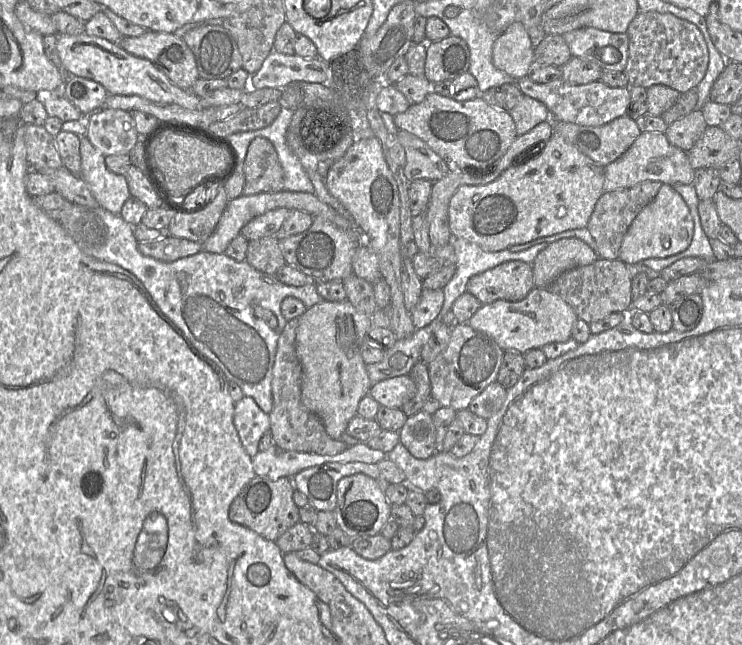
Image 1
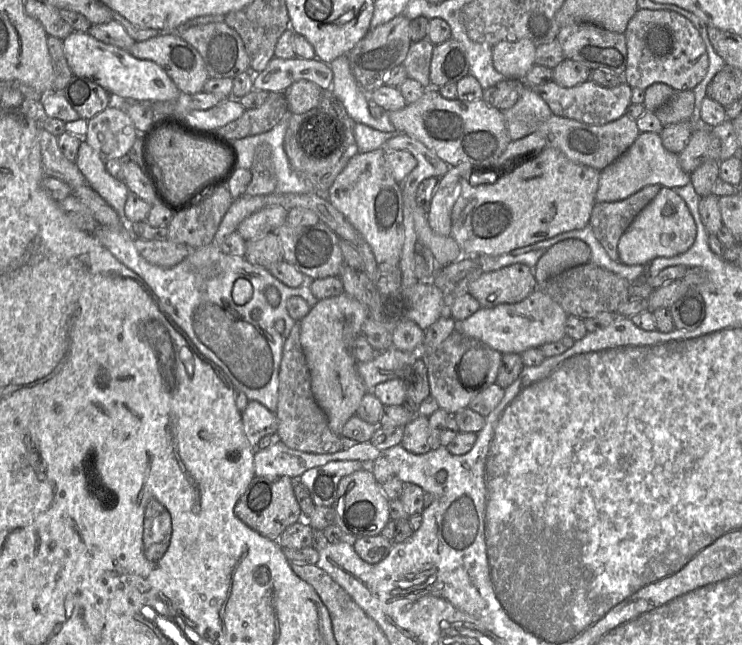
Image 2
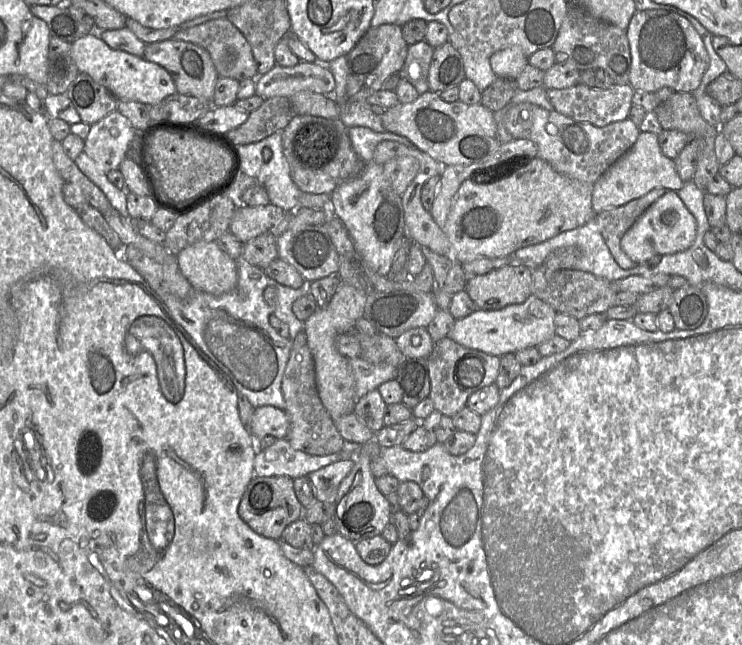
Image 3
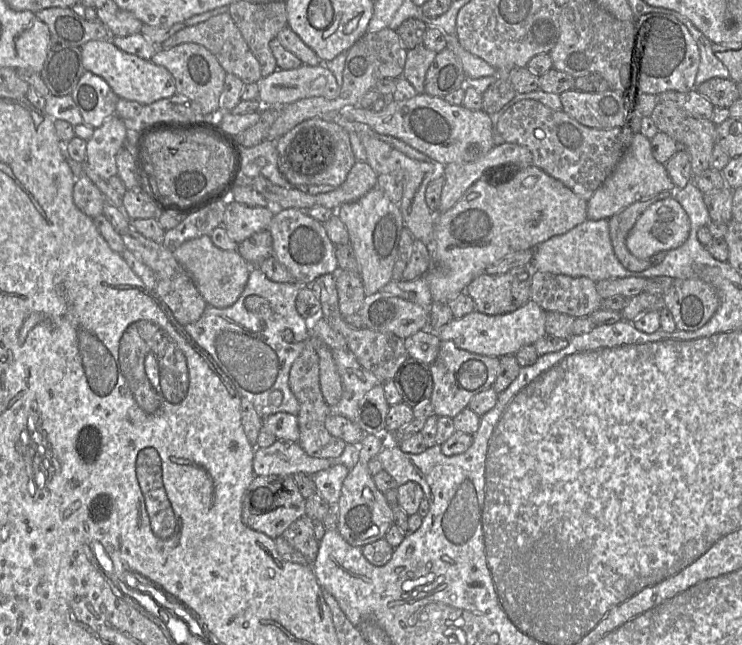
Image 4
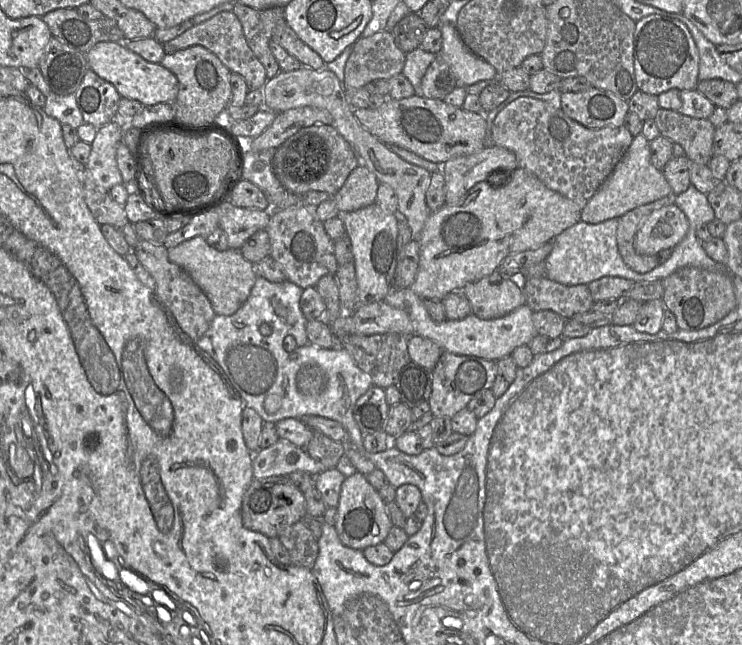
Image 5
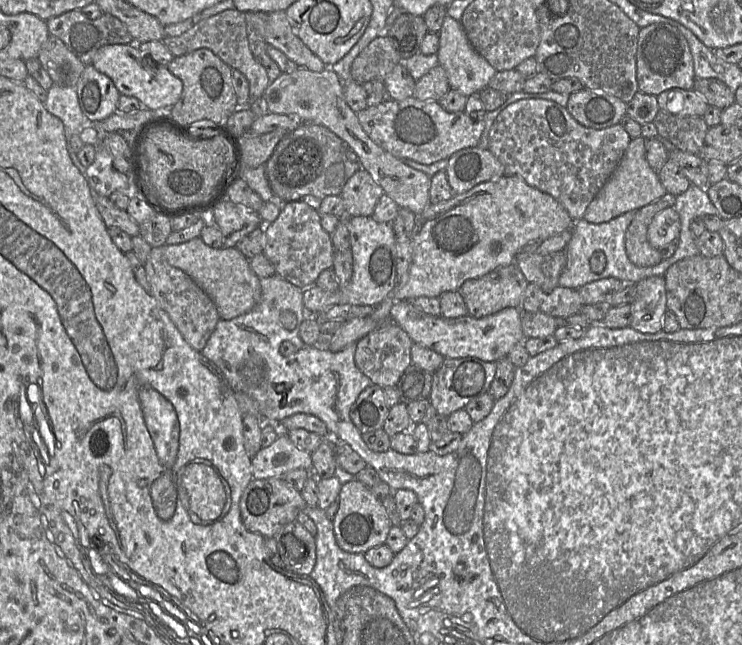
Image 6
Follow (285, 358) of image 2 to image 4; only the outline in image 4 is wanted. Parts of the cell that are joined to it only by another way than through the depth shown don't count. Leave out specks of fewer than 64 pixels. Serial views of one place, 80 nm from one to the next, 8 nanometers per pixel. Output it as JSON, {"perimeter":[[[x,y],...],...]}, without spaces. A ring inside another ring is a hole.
{"perimeter":[[[316,337],[303,341],[304,349],[293,362],[289,372],[288,384],[299,403],[296,415],[300,433],[298,444],[312,457],[338,459],[345,449],[346,442],[331,435],[325,427],[325,420],[330,415],[330,406],[325,402],[320,390],[319,358],[315,351],[318,341]]]}

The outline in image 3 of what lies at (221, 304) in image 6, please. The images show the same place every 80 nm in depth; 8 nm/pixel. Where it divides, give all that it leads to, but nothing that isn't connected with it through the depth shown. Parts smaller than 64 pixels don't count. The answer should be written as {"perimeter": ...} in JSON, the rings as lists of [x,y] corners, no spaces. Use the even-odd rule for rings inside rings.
{"perimeter":[[[215,241],[187,246],[176,257],[181,273],[195,292],[221,295],[237,286],[236,260],[224,253]]]}

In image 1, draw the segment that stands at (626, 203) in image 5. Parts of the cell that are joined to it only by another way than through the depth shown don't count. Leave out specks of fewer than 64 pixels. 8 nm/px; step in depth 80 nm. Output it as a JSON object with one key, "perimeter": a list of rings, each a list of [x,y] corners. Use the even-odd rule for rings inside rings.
{"perimeter":[[[642,132],[630,148],[619,158],[604,167],[604,193],[629,188],[643,181],[660,181],[694,185],[695,169],[690,165],[687,152],[672,145],[663,132]]]}

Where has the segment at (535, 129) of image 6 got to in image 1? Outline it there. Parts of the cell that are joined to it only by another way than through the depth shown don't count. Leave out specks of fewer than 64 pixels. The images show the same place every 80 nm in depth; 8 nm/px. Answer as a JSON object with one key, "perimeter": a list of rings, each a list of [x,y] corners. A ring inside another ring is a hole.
{"perimeter":[[[627,114],[601,126],[553,121],[553,131],[602,166],[624,154],[642,133],[636,120]]]}

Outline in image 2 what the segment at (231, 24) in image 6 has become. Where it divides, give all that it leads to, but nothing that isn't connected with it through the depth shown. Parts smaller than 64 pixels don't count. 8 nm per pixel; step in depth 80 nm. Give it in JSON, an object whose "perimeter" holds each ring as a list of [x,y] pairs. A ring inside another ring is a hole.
{"perimeter":[[[225,22],[200,24],[179,35],[203,58],[209,78],[231,78],[251,72],[240,35]]]}

